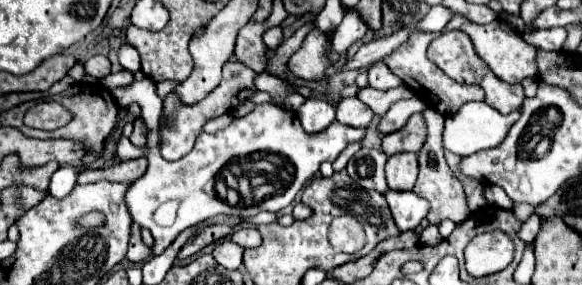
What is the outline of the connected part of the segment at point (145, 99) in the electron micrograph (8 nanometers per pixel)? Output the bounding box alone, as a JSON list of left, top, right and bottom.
[113,79,365,255]

